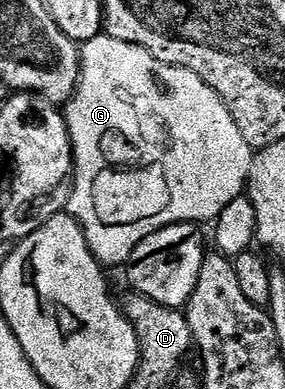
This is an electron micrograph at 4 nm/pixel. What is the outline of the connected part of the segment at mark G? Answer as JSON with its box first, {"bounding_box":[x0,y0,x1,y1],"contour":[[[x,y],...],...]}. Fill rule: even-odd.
{"bounding_box":[66,32,254,268],"contour":[[[102,32],[96,38],[83,43],[80,51],[80,64],[82,67],[80,82],[66,103],[68,135],[72,138],[74,159],[74,177],[71,179],[71,182],[73,181],[72,195],[68,198],[68,206],[66,202],[66,210],[79,224],[80,231],[84,233],[88,241],[88,247],[92,250],[93,256],[100,261],[101,266],[105,268],[123,267],[130,260],[134,248],[138,244],[142,244],[142,240],[146,240],[146,236],[158,232],[163,226],[173,226],[179,222],[211,223],[220,215],[222,208],[226,208],[226,204],[230,204],[230,200],[239,198],[245,193],[254,151],[246,144],[234,116],[228,111],[228,105],[198,75],[181,66],[162,64],[162,60],[155,58],[146,48],[126,44],[126,40],[112,38],[107,32]]]}

